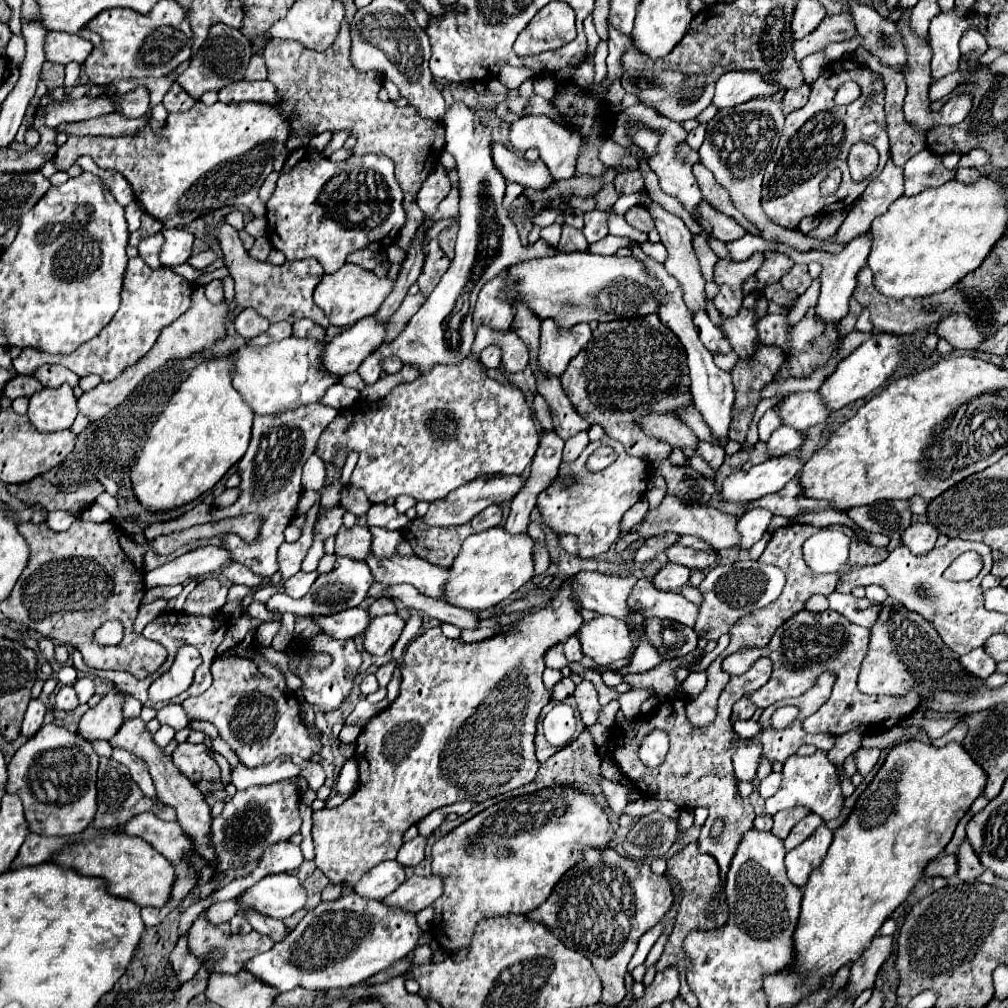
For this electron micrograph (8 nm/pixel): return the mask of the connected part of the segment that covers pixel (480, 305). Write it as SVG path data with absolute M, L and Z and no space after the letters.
M503 276L491 278L479 292L475 312L473 312L473 324L475 328L479 324L491 324L491 328L507 330L513 322L513 304L507 298L501 298L501 292L505 290Z

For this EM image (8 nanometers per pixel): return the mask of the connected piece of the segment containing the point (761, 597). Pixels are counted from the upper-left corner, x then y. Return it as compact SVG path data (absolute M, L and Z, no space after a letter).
M755 560L725 562L725 564L717 564L715 568L709 570L709 574L701 582L699 590L701 590L705 600L699 608L699 616L697 616L697 622L695 622L693 630L697 632L699 638L719 640L719 636L729 634L731 626L739 618L743 618L745 614L749 614L753 610L759 610L759 608L771 604L781 594L781 590L783 590L783 572L779 568L759 564Z

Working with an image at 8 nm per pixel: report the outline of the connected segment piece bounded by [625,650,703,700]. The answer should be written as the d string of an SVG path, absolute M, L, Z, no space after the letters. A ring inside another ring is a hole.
M695 650L695 652L687 654L687 656L683 656L681 660L663 662L659 668L649 670L649 672L645 672L645 674L627 674L627 676L625 676L625 682L627 682L633 690L637 690L637 688L651 688L651 690L655 690L655 694L657 694L659 700L665 700L665 698L669 698L669 694L671 694L671 696L675 694L675 686L677 686L677 680L675 680L675 676L673 676L675 668L679 668L679 666L689 668L689 666L691 666L697 658L701 658L701 656L703 656L703 652Z

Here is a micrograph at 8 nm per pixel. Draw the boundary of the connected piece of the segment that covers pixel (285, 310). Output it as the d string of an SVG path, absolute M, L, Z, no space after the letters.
M219 222L213 228L213 232L215 238L219 240L223 260L231 272L231 278L235 280L235 302L241 308L255 308L269 322L285 320L289 324L295 324L301 318L311 318L317 324L323 324L325 328L329 326L325 312L313 302L313 290L323 278L323 268L317 260L299 260L299 262L285 262L283 266L273 266L269 262L249 258L237 236L237 230L231 224Z

